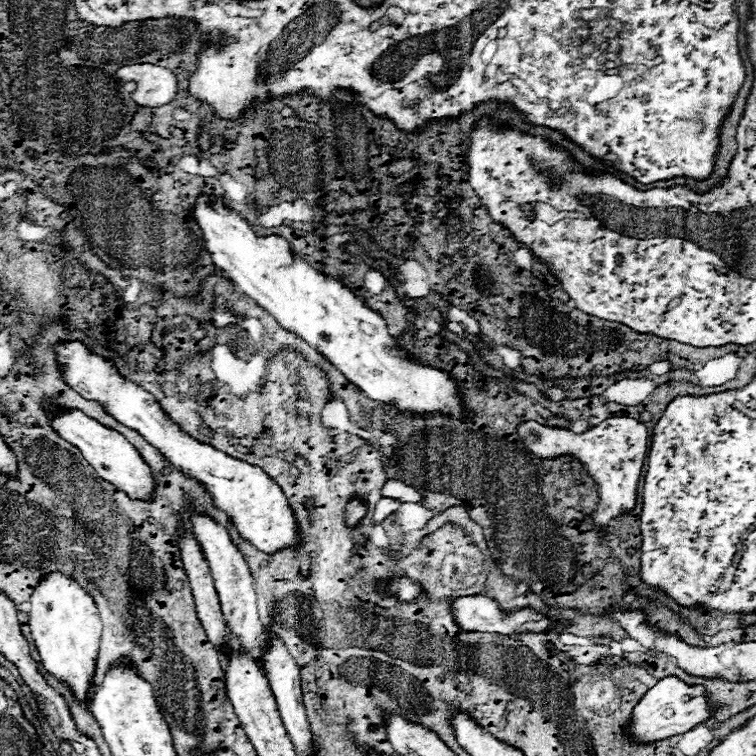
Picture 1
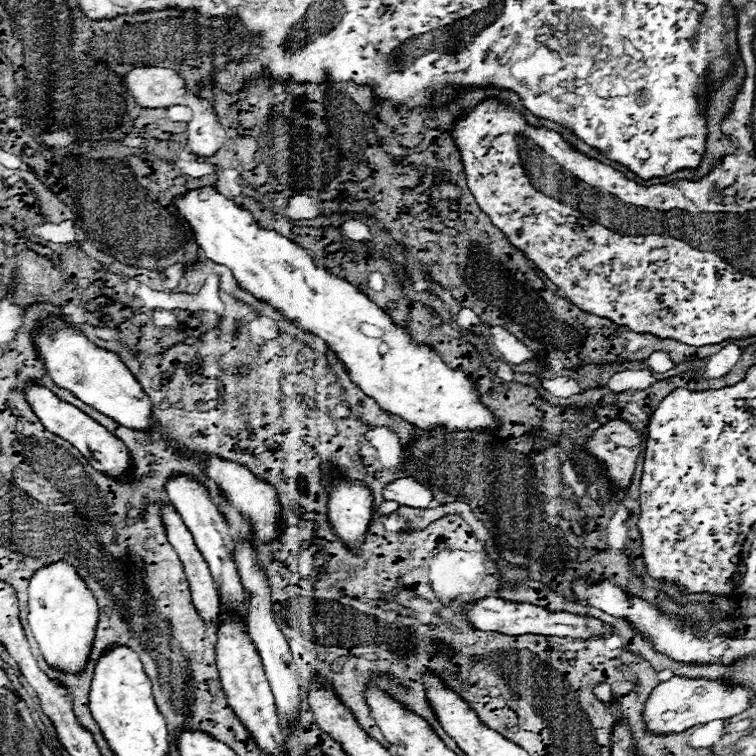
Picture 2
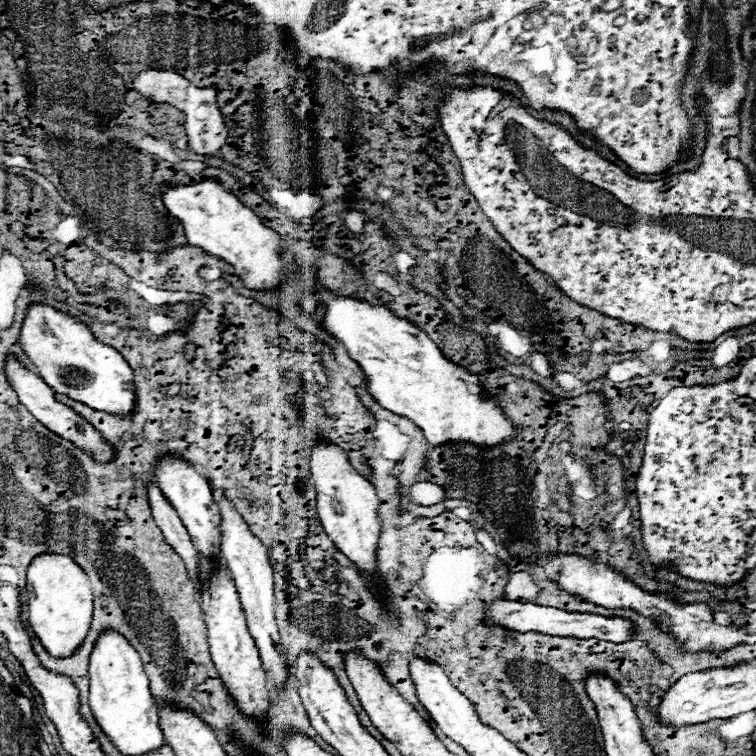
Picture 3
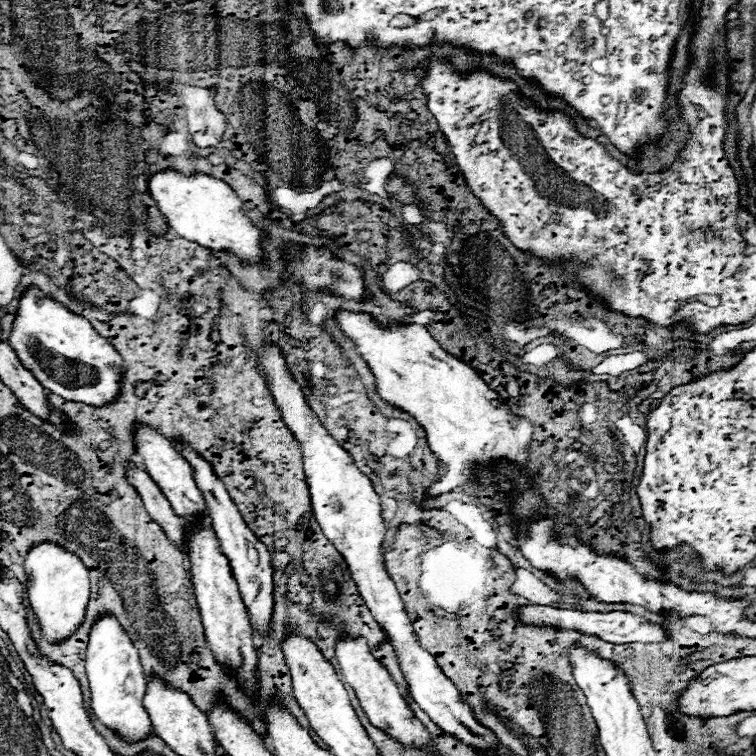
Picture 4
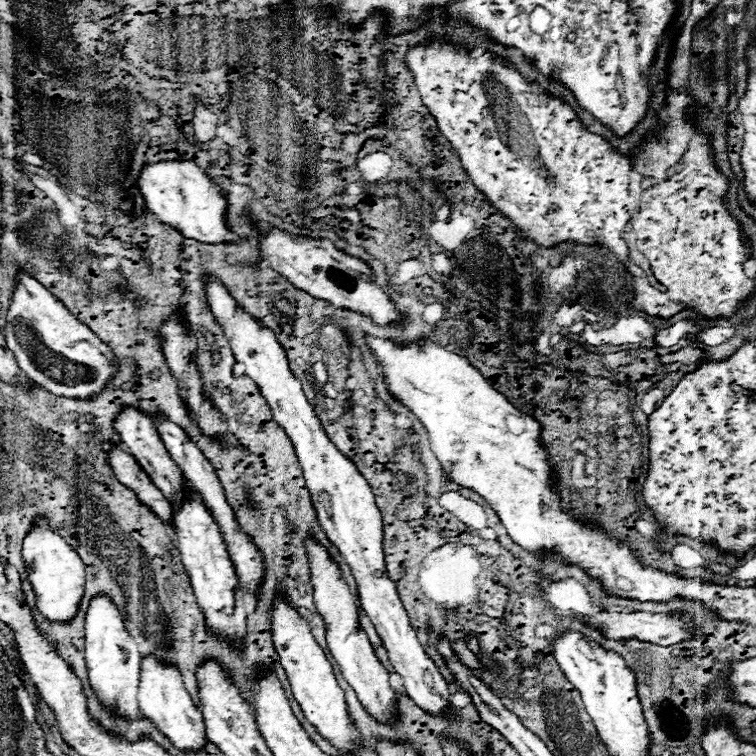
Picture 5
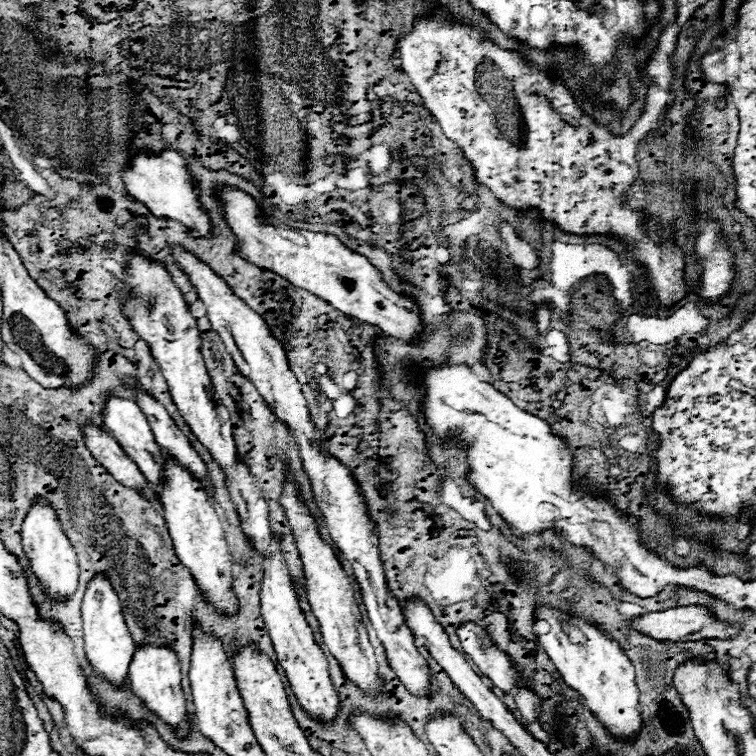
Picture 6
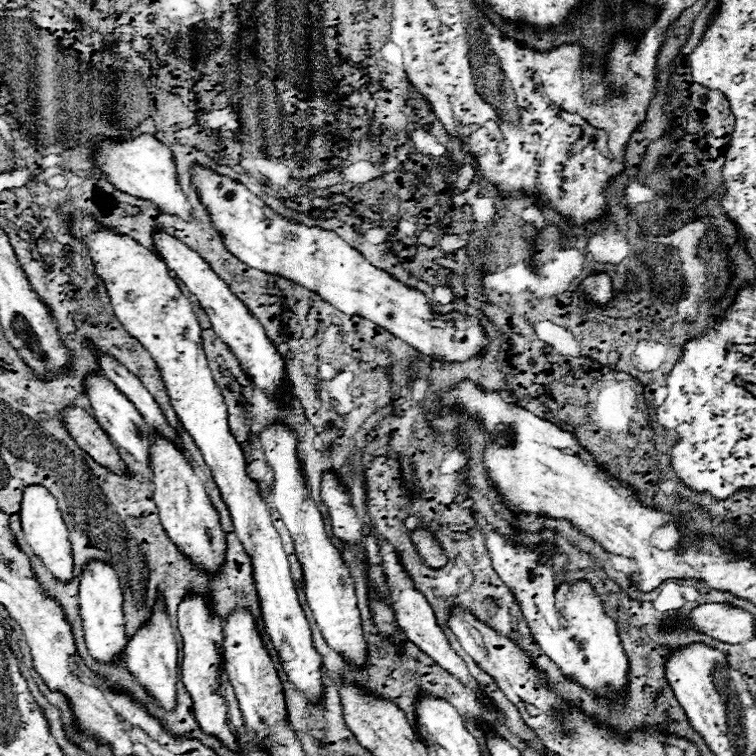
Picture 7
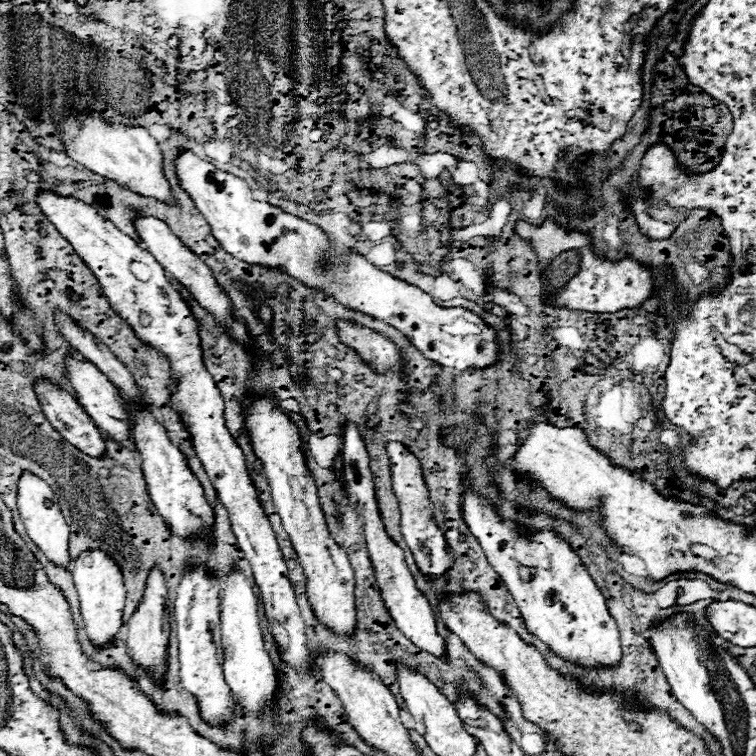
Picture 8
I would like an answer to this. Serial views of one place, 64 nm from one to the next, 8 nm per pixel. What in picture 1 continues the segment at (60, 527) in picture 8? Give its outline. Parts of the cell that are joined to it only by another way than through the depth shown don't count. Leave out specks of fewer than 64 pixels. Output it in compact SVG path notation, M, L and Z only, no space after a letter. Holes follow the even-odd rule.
M50 572L32 592L28 624L42 666L56 678L66 680L80 700L86 698L98 658L102 632L102 622L94 598L74 578L62 572Z

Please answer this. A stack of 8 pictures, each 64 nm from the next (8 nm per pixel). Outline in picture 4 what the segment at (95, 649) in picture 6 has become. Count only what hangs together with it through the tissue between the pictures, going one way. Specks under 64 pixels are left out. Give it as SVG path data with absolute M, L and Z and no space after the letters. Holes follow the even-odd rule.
M104 614L90 628L86 648L86 674L92 694L90 704L98 720L102 720L110 728L116 728L126 740L140 740L148 732L152 732L152 722L142 706L146 676L138 658L138 650L114 616Z

